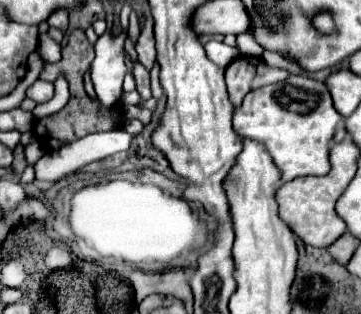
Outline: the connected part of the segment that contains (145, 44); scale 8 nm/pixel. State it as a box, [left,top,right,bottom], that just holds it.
[135,18,157,70]

